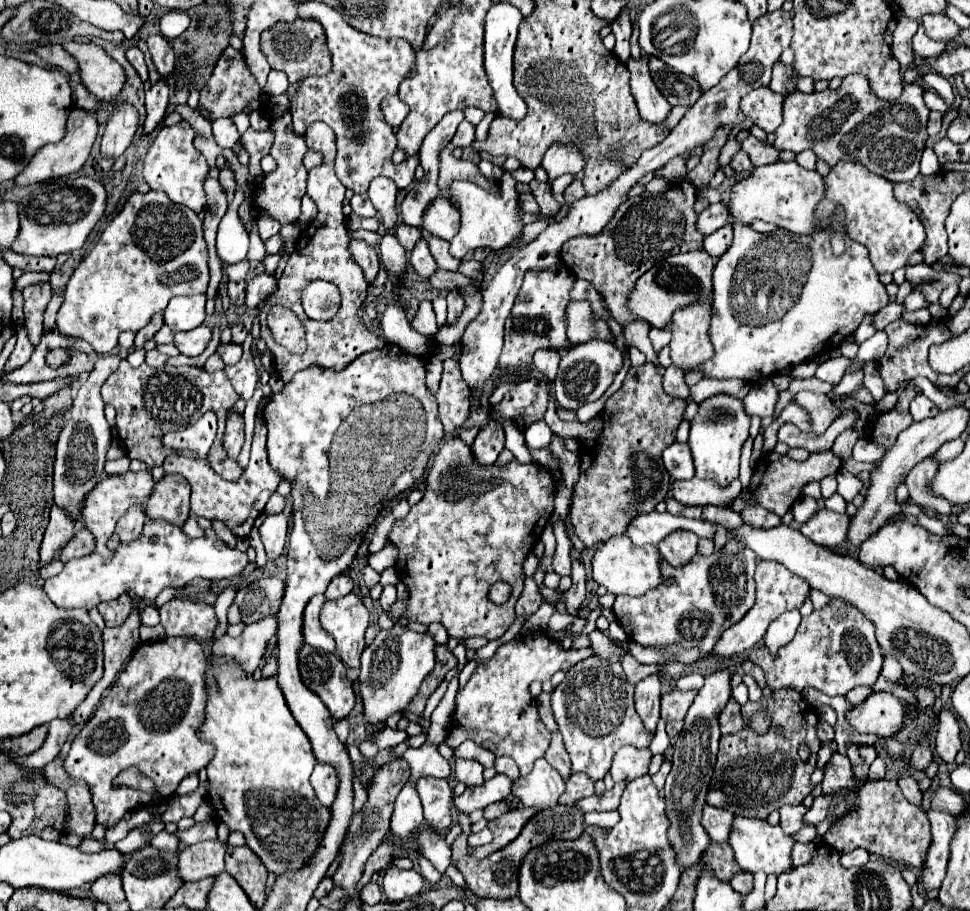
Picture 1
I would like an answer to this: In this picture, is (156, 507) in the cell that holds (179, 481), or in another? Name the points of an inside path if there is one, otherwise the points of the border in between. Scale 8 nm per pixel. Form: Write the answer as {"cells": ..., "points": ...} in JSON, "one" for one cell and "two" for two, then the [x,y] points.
{"cells":"one","points":[[165,492]]}

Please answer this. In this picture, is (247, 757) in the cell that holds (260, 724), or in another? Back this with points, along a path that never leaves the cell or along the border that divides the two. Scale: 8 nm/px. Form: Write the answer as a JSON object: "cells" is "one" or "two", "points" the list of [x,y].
{"cells":"one","points":[[258,741]]}

